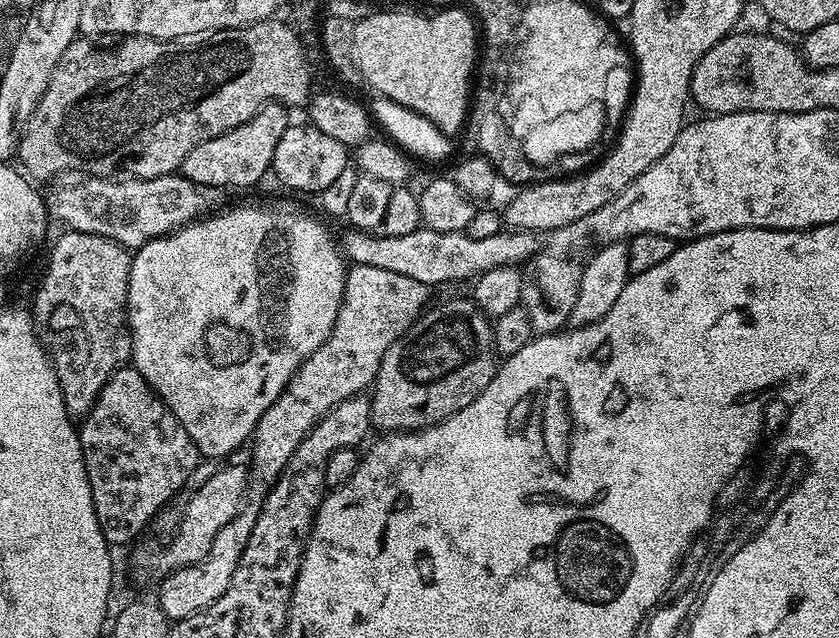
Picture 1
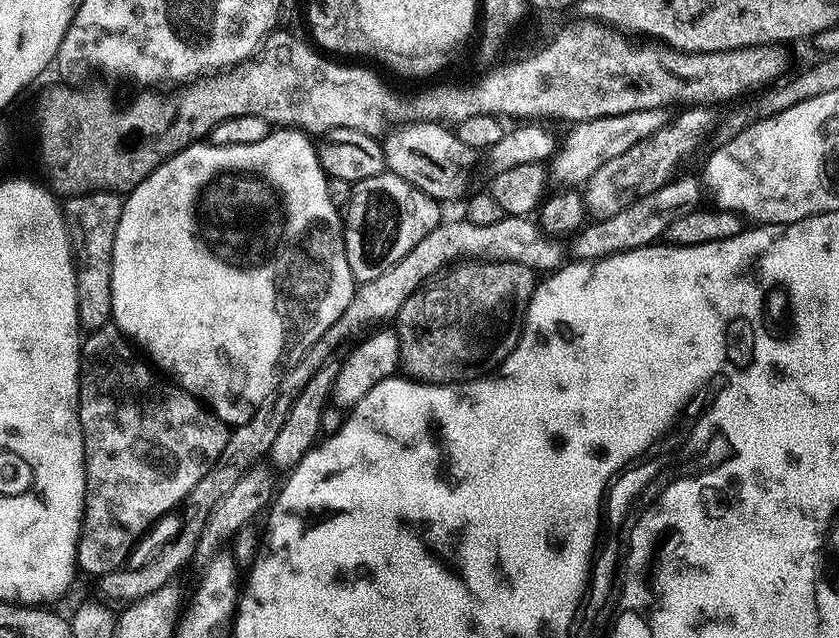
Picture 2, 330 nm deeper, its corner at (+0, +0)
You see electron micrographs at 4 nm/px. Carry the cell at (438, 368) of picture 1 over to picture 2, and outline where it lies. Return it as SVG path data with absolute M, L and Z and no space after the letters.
M468 258L463 262L453 263L443 274L437 275L434 282L421 288L419 292L415 292L410 298L406 298L406 302L400 307L399 314L394 318L394 330L398 334L398 342L400 343L400 363L403 371L411 379L422 380L426 384L458 384L466 380L475 380L489 370L499 369L500 363L509 356L520 340L520 331L524 329L524 315L537 283L537 273L533 272L530 266L522 266L518 262Z

